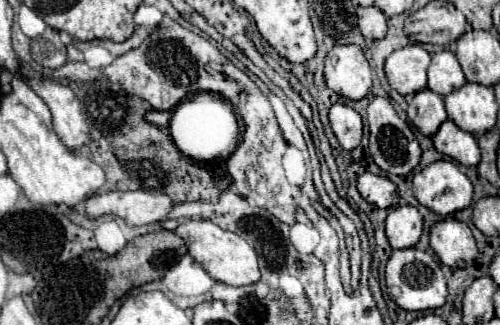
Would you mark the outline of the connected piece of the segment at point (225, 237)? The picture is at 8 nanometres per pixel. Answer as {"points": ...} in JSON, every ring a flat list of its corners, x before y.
{"points":[[187,219,181,221,179,227,175,229,177,235,181,235,189,247,189,255,201,263,205,267,205,271,221,283,227,283,231,287,241,287,241,285,253,285,261,279,261,271,259,271,259,261,257,261,257,253,255,249,237,233,225,231,219,225,215,225,213,221,205,221,205,219]]}

